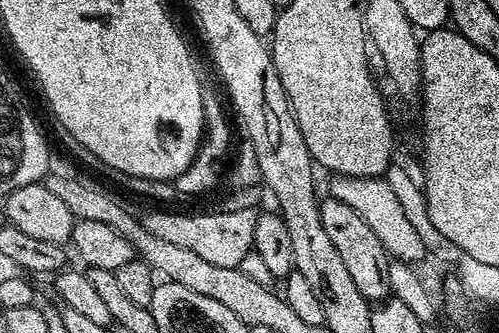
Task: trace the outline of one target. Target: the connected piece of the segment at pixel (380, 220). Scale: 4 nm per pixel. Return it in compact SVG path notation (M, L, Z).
M335 177L329 190L331 197L342 200L349 204L373 229L378 240L382 241L382 246L386 248L389 257L395 261L402 261L409 264L417 264L425 255L428 254L427 241L423 233L410 220L402 209L402 204L395 198L388 182L385 179L366 178L366 177Z

